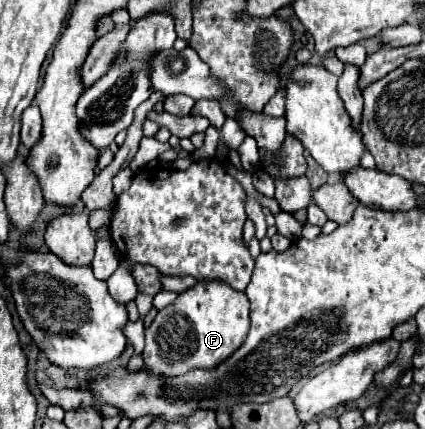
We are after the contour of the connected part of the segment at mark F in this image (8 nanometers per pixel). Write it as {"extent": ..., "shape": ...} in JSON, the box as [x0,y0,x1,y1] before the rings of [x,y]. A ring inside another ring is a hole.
{"extent":[144,281,250,377],"shape":[[[198,281],[192,289],[158,311],[154,323],[146,327],[144,369],[154,377],[180,377],[192,369],[216,369],[246,341],[250,329],[250,309],[244,291],[236,291],[222,281]]]}

